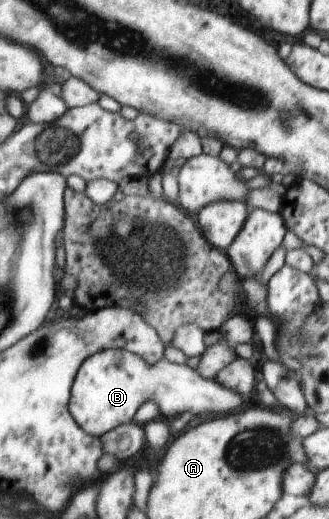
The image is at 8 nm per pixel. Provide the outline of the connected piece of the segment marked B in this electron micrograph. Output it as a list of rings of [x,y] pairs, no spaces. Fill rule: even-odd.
[[[125,349],[98,352],[86,360],[73,391],[71,412],[83,430],[99,437],[133,422],[141,406],[147,402],[154,401],[160,417],[166,421],[185,413],[193,416],[229,414],[237,412],[237,408],[243,404],[241,394],[227,390],[226,386],[219,386],[215,379],[203,378],[188,365],[171,363],[162,358],[155,362],[155,366],[151,366],[151,362],[147,362],[143,355]]]

